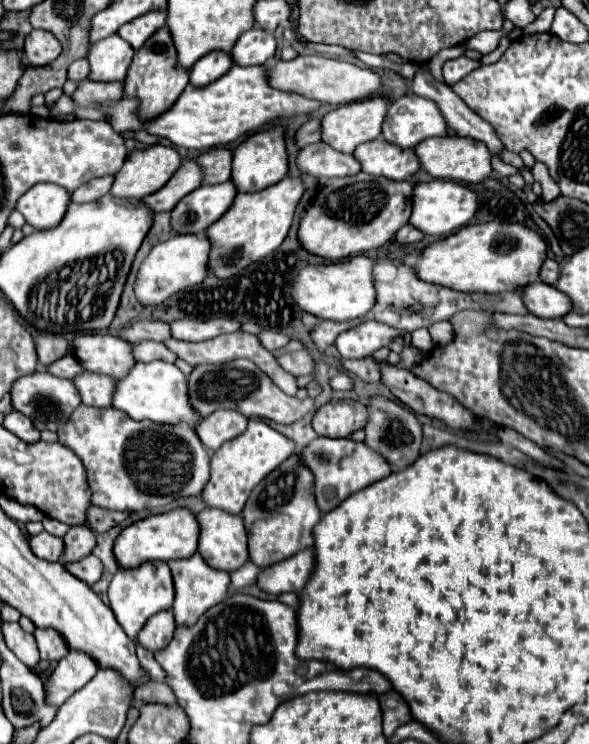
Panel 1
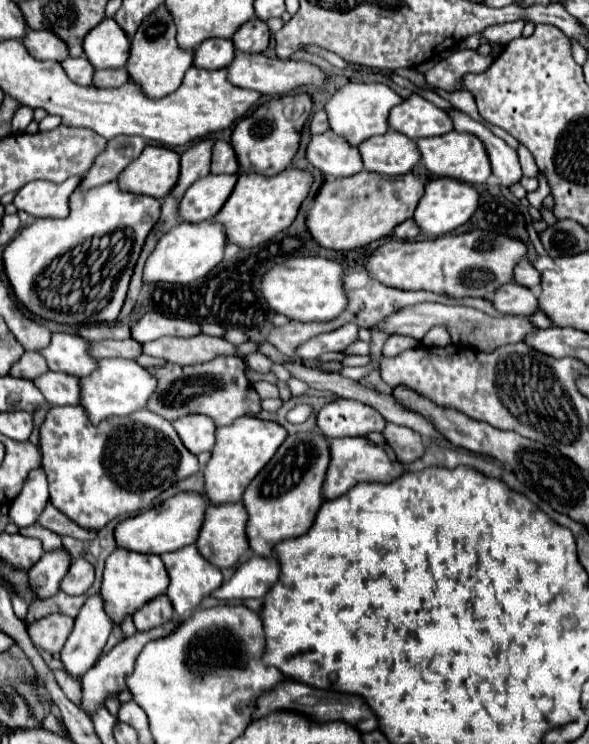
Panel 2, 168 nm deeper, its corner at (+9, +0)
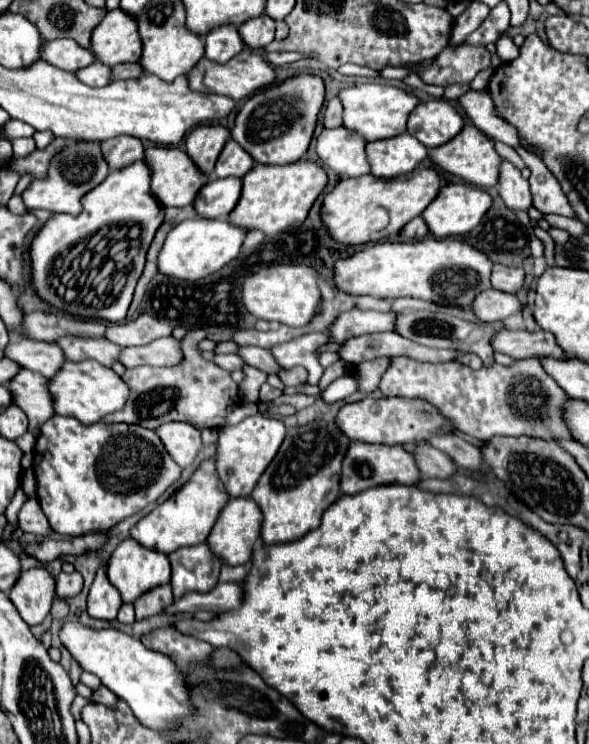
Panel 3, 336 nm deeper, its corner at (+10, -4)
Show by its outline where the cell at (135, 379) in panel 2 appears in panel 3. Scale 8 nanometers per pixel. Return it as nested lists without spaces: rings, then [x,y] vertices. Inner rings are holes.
[[[86,360],[86,362],[64,362],[60,370],[48,380],[48,392],[54,402],[54,414],[60,416],[74,416],[82,424],[96,424],[100,422],[106,414],[116,412],[126,404],[126,394],[128,388],[122,382],[118,374],[114,374],[110,368],[98,364],[96,360]]]

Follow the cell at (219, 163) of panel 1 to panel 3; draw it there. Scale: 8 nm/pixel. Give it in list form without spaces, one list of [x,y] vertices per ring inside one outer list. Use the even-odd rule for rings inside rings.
[[[232,138],[226,142],[216,168],[214,168],[214,176],[216,178],[228,178],[228,176],[236,176],[242,178],[246,172],[250,172],[254,168],[254,158],[240,146],[236,144]]]

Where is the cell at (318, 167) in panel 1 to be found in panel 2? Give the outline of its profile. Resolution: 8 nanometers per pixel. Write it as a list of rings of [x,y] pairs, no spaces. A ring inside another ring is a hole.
[[[331,130],[311,138],[305,158],[311,166],[321,170],[325,180],[353,176],[363,170],[359,150],[349,146],[341,136],[335,136]]]

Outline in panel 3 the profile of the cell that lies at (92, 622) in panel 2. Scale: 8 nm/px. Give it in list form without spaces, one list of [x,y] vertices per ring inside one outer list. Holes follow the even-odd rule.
[[[102,560],[96,570],[96,578],[90,586],[88,614],[92,618],[100,618],[100,620],[114,620],[120,606],[122,606],[122,598],[120,598],[118,590],[110,584],[110,580],[106,576],[106,562]]]

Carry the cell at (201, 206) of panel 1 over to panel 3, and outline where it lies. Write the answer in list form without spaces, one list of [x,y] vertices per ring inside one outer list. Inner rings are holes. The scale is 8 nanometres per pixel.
[[[214,178],[200,190],[200,196],[194,200],[194,208],[206,218],[228,218],[240,200],[240,190],[242,180],[238,178]]]

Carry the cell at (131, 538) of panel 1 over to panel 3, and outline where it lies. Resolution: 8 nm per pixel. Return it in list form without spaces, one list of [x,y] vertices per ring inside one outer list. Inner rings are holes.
[[[204,460],[200,468],[192,474],[192,478],[168,500],[158,504],[146,518],[142,518],[134,528],[132,528],[132,538],[138,540],[142,546],[160,550],[160,552],[174,552],[176,548],[184,546],[194,546],[206,542],[214,522],[218,520],[220,510],[228,502],[228,492],[218,478],[214,460]]]

